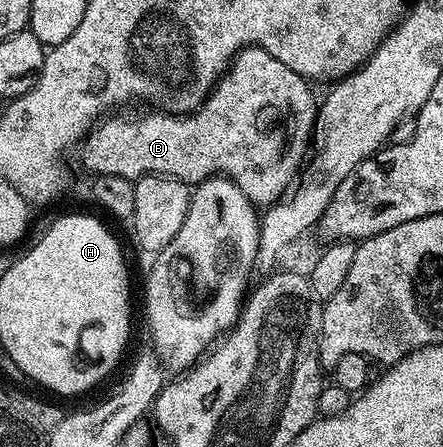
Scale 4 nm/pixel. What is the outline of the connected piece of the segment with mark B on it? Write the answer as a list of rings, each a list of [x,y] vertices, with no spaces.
[[[251,45],[236,54],[229,69],[218,78],[217,85],[210,90],[202,106],[192,113],[179,115],[150,111],[147,117],[139,121],[125,121],[115,115],[99,120],[81,142],[82,165],[90,175],[103,173],[131,179],[151,175],[174,177],[191,187],[208,180],[212,175],[221,175],[234,181],[255,207],[269,207],[291,188],[307,160],[320,108],[310,88],[311,82],[296,75],[292,67],[284,67],[280,59],[272,59],[268,51],[259,45]]]

